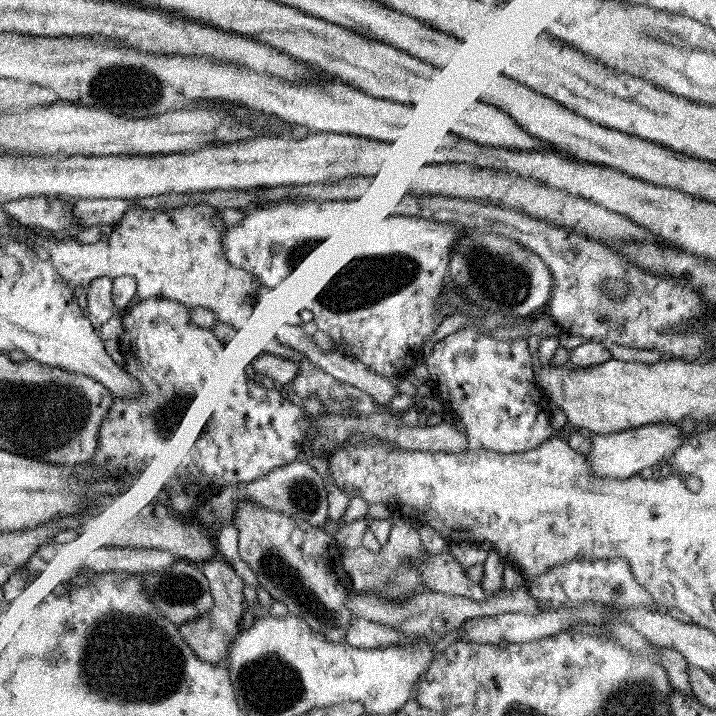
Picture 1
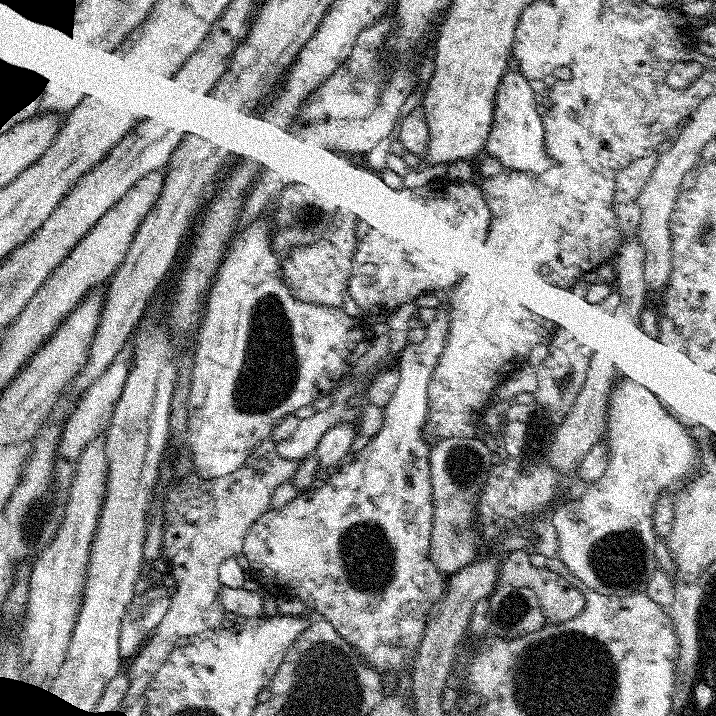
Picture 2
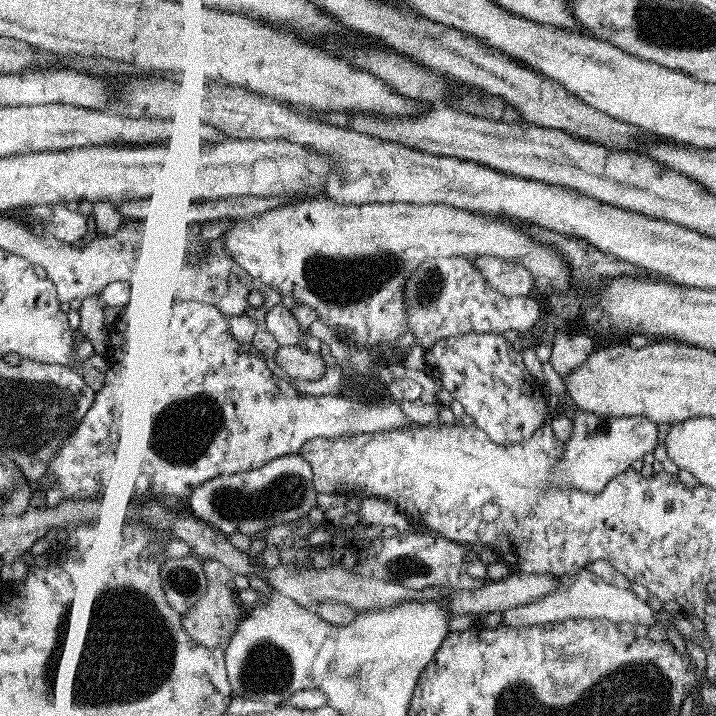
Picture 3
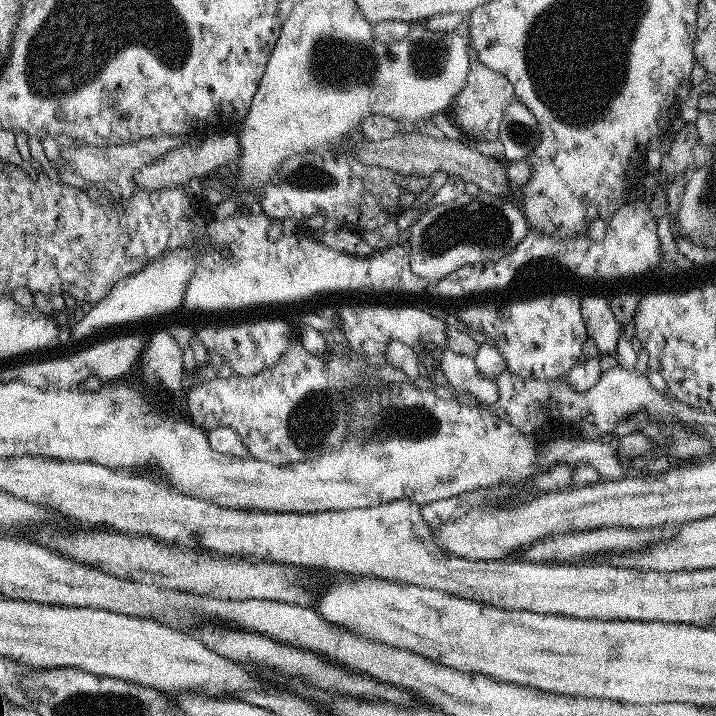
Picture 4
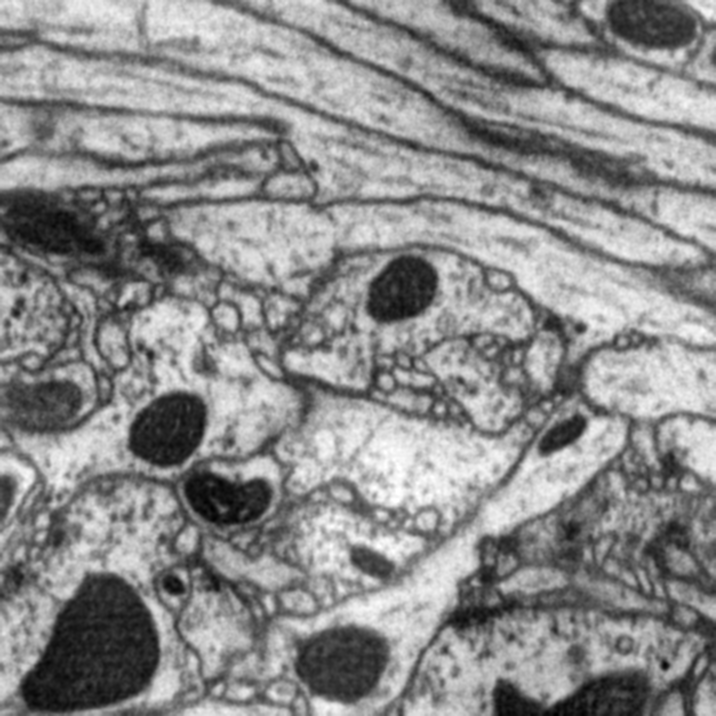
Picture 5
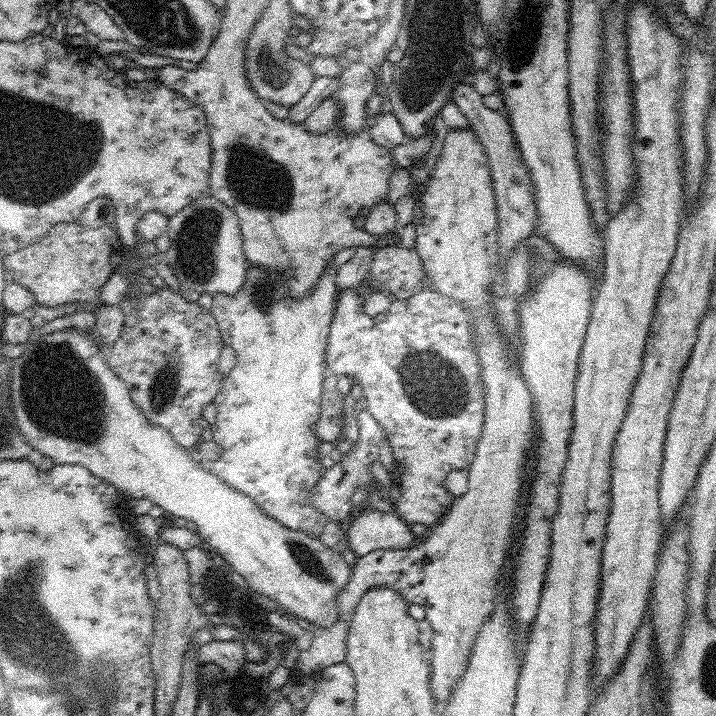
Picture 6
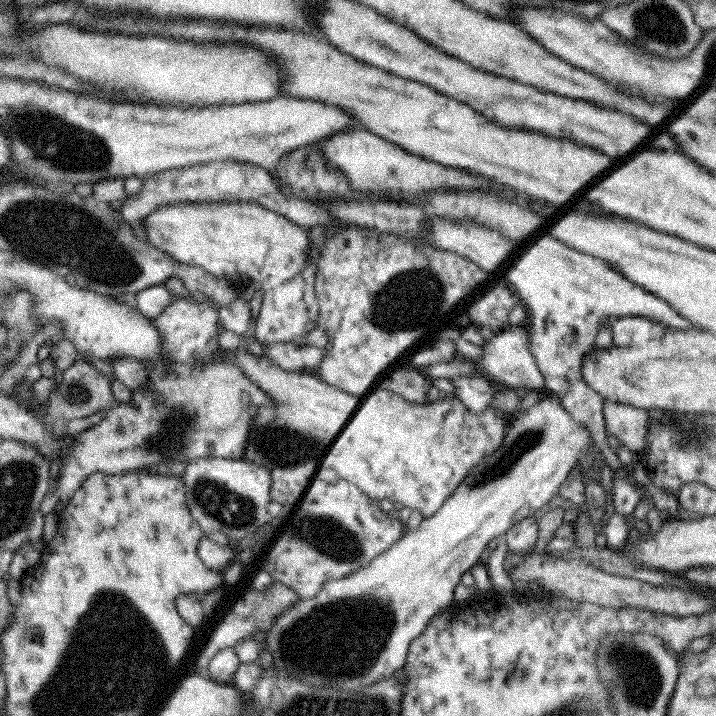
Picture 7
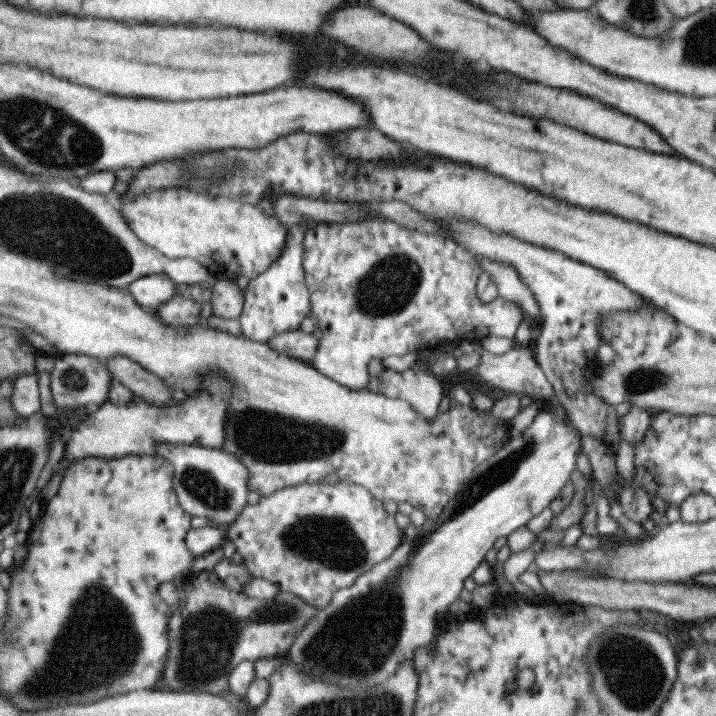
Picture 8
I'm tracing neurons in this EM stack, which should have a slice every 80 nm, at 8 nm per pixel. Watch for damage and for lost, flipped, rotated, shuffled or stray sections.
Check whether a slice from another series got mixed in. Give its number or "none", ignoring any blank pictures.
none

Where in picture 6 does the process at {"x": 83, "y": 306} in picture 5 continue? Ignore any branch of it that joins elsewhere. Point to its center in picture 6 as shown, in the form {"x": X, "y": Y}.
{"x": 321, "y": 88}

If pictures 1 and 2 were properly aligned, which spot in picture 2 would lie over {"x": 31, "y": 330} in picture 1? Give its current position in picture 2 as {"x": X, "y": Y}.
{"x": 245, "y": 675}

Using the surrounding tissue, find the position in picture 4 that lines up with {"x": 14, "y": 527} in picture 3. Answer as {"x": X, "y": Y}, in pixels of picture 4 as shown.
{"x": 675, "y": 171}

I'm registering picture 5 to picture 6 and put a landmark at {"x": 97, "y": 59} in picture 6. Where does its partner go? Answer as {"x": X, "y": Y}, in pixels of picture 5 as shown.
{"x": 20, "y": 566}

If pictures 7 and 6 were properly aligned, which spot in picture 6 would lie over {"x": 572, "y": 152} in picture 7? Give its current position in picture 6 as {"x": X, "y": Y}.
{"x": 606, "y": 519}

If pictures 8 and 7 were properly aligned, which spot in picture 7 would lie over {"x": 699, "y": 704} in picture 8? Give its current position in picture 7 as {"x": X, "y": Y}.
{"x": 696, "y": 701}

